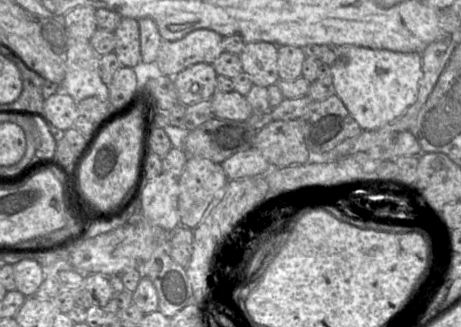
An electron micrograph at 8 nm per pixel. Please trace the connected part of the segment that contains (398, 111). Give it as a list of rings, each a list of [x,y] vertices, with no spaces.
[[[355,45],[340,46],[338,59],[330,68],[333,93],[340,98],[363,131],[379,129],[402,115],[415,103],[422,77],[421,53],[403,53]]]

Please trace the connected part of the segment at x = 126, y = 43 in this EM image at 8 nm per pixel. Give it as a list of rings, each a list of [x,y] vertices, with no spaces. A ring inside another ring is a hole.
[[[122,18],[114,34],[116,45],[113,53],[122,65],[124,67],[134,67],[142,63],[138,19]]]

